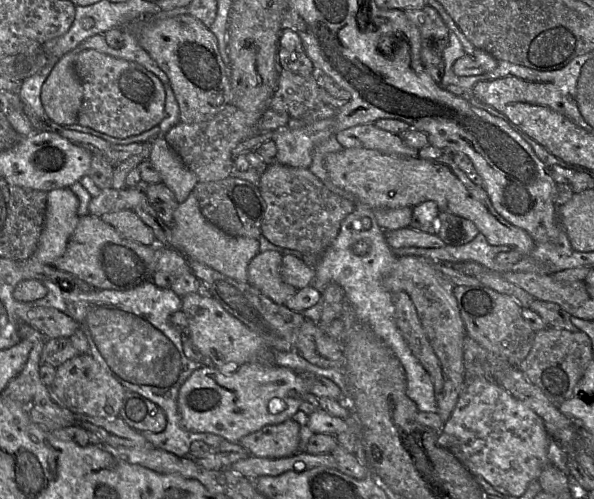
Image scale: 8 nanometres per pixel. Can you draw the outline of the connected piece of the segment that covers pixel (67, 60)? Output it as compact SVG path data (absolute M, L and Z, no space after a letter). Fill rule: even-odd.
M79 52L66 53L53 67L41 89L41 102L49 120L61 126L77 124L83 99L83 87L75 73L74 63Z

